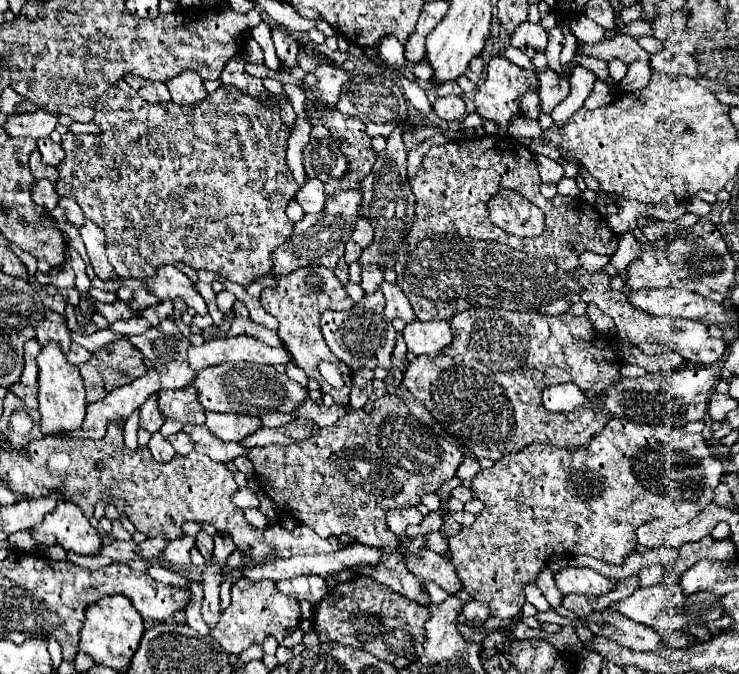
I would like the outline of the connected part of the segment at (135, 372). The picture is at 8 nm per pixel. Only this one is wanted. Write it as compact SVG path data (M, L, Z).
M127 337L101 347L93 353L91 361L79 365L87 389L87 403L103 399L109 391L145 375L145 371L143 353Z

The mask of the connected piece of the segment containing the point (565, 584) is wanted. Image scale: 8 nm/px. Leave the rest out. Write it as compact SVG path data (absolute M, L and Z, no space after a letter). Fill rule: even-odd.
M565 567L555 573L555 585L563 595L579 593L599 597L611 591L609 581L591 567Z

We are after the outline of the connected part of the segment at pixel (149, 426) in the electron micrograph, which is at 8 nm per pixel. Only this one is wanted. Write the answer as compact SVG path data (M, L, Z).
M151 395L141 407L139 407L139 427L155 433L163 425L165 419L161 419L161 413L157 411L157 395Z

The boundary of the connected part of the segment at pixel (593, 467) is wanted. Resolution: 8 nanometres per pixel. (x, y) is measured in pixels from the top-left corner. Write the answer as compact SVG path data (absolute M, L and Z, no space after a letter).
M609 419L607 425L591 437L589 445L577 451L569 451L569 449L559 449L553 445L541 445L541 443L533 443L523 447L517 453L505 455L499 461L495 461L495 465L491 469L479 471L471 485L473 485L473 493L475 497L479 497L485 503L483 513L477 517L477 521L469 527L463 527L455 537L449 539L449 549L451 549L451 563L461 579L463 589L477 601L485 601L489 605L489 613L491 617L501 617L501 619L513 619L515 615L521 613L521 607L525 603L525 595L523 595L523 583L535 583L537 575L541 573L541 569L547 563L549 555L568 555L568 557L577 557L577 555L591 555L595 559L601 559L609 565L623 565L625 557L631 555L635 551L637 545L637 535L635 529L643 523L649 523L653 519L659 517L667 517L669 521L673 521L675 525L685 525L687 521L691 521L707 503L711 503L713 499L713 489L719 485L723 475L723 467L721 461L711 453L709 445L705 443L701 433L685 433L683 429L677 427L661 427L661 425L641 425L641 423L633 423L627 419Z

